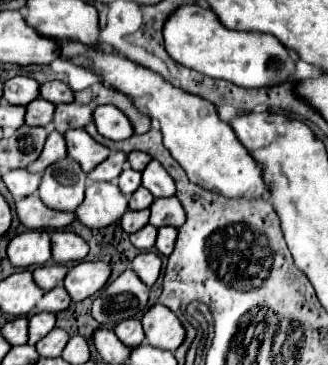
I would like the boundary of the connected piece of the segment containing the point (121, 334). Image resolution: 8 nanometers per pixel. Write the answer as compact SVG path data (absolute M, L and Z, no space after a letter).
M127 319L127 321L121 321L117 327L115 327L115 335L127 345L127 347L139 347L145 339L143 335L143 327L141 327L141 321L139 319Z

